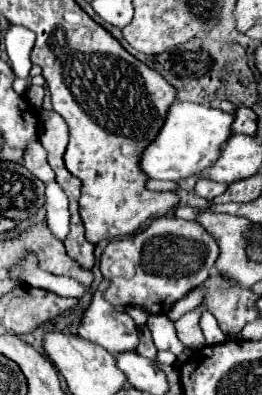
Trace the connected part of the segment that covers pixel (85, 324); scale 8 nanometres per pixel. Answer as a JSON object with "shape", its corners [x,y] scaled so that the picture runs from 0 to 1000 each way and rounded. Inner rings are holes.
{"shape":[[[374,727],[344,782],[305,818],[305,853],[405,878],[420,894],[511,889],[527,878],[527,828],[489,792],[443,792]]]}

